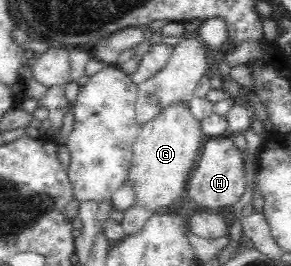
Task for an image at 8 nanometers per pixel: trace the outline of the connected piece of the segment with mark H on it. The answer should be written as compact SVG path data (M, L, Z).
M231 136L207 138L187 180L188 198L210 211L236 204L246 190L245 153L232 143Z

